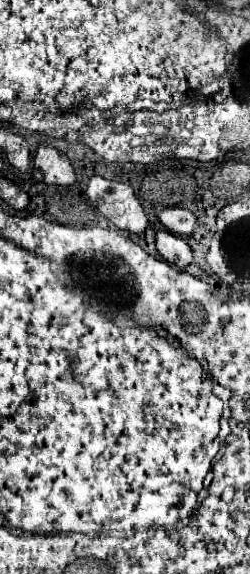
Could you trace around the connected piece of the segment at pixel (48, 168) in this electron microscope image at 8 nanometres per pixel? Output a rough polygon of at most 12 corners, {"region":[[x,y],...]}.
{"region":[[39,143],[33,171],[49,185],[75,183],[73,165],[53,145]]}

